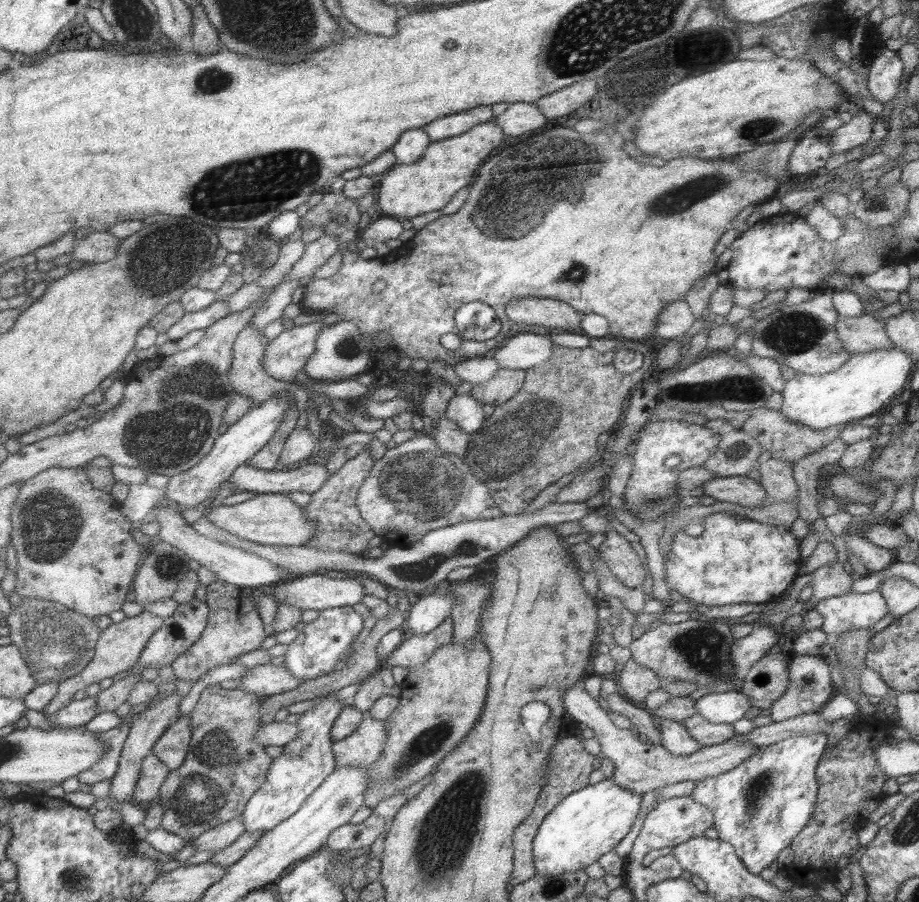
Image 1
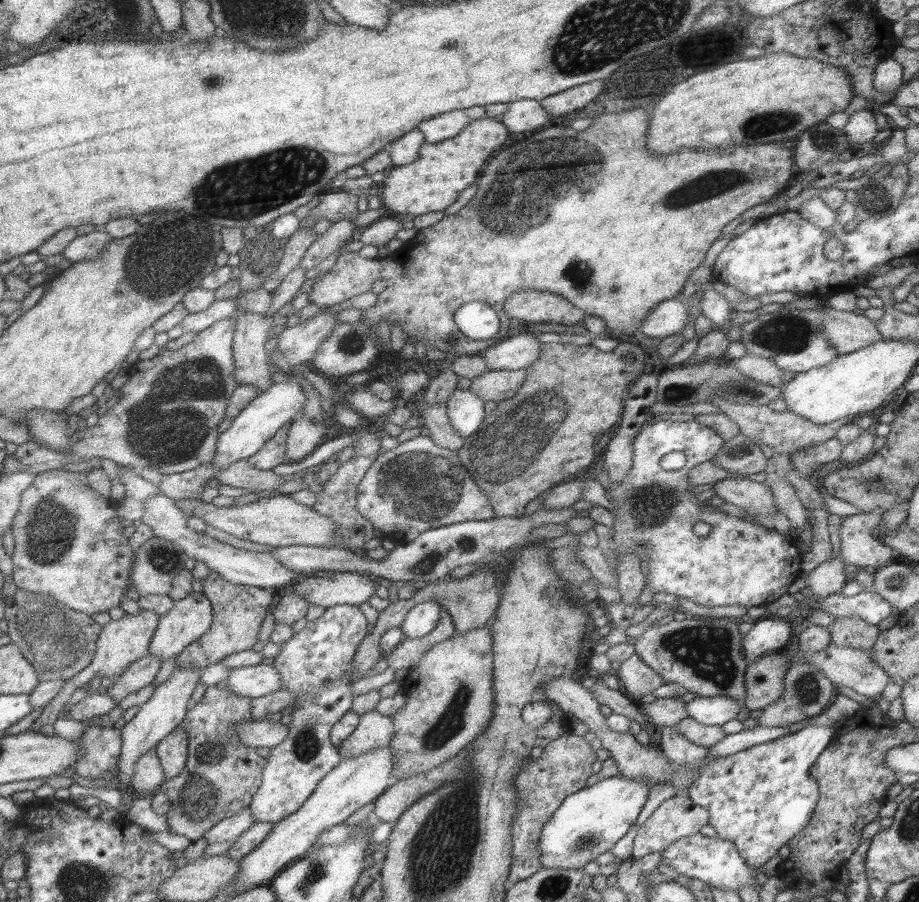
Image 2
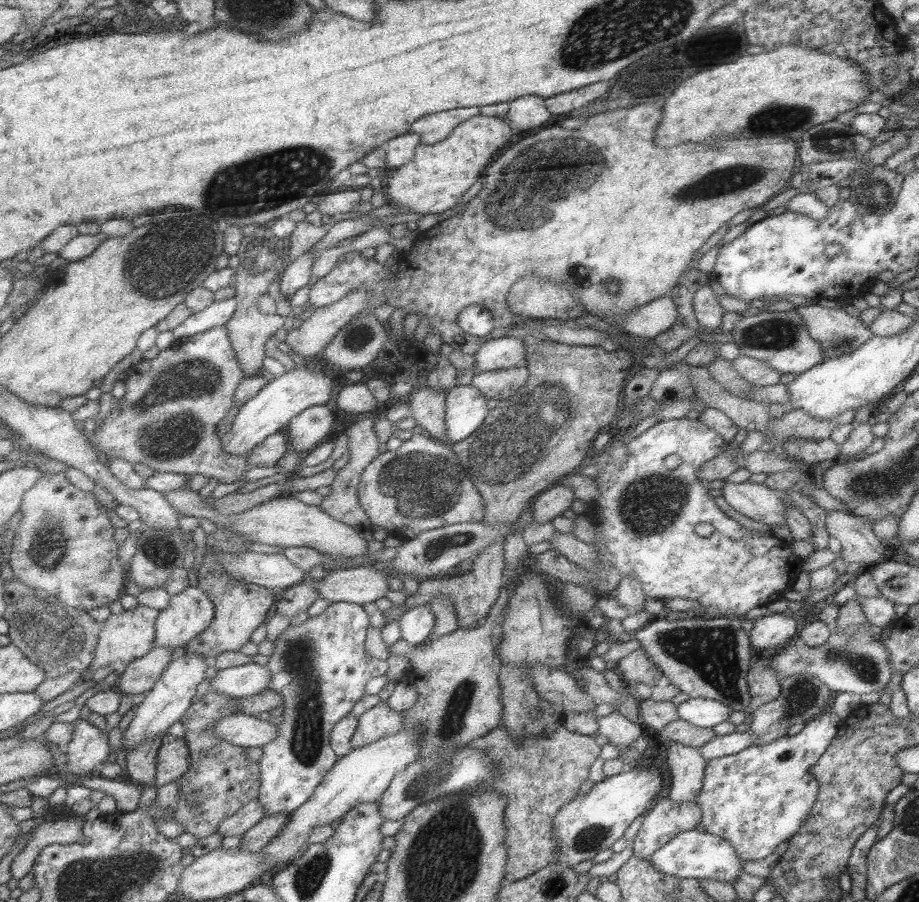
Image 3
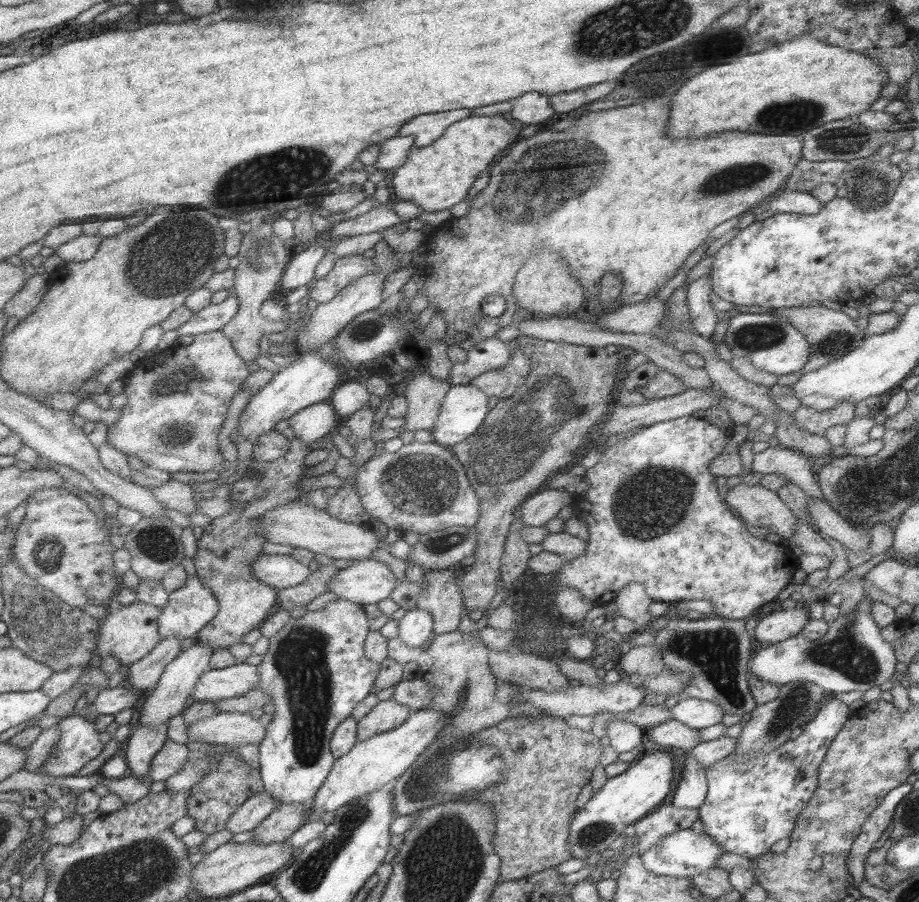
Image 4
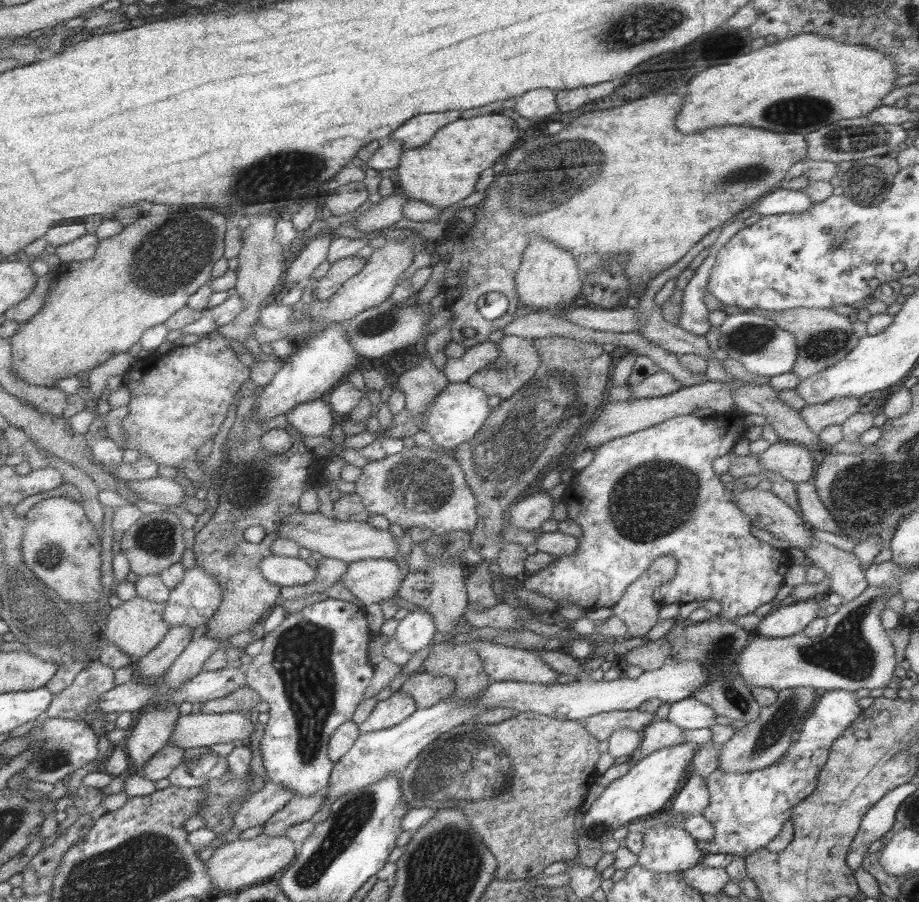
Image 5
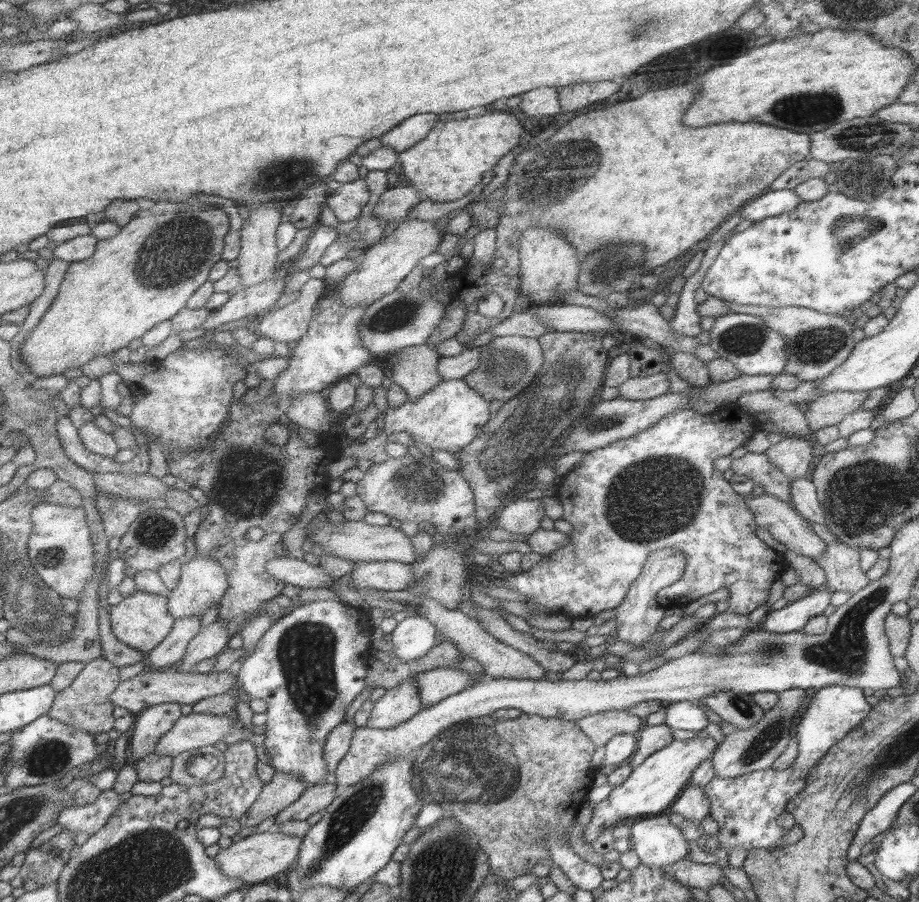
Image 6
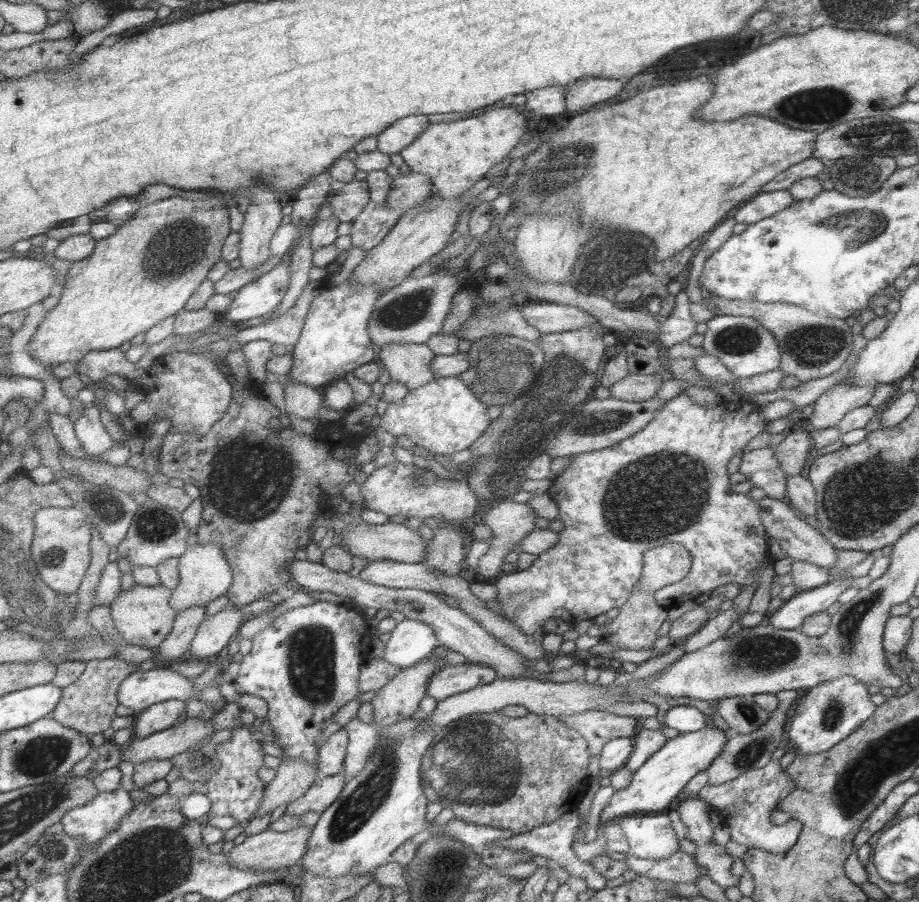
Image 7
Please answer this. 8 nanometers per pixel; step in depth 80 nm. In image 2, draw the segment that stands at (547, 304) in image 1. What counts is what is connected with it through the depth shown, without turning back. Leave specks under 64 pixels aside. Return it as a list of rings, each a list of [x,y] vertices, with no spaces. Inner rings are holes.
[[[518,290],[508,296],[502,307],[509,318],[517,318],[523,322],[572,325],[581,322],[585,315],[566,298],[536,290]]]

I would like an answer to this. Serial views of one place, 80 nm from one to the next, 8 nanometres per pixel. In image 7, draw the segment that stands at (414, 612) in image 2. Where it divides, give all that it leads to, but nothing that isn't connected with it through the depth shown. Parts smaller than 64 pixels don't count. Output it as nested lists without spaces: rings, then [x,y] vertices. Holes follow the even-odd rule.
[[[403,619],[390,632],[382,659],[404,669],[426,658],[439,644],[433,628],[418,620]]]

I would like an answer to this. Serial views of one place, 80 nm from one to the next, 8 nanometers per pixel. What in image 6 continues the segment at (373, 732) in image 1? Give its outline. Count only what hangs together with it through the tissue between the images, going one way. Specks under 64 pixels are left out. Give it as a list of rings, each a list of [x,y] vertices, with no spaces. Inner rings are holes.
[[[415,676],[407,677],[405,681],[402,681],[399,685],[396,685],[394,688],[387,689],[385,693],[374,702],[372,706],[372,711],[368,716],[367,722],[364,724],[367,728],[379,728],[379,729],[390,729],[391,727],[397,726],[399,723],[405,722],[408,718],[411,718],[419,709],[422,708],[418,694],[416,694],[416,686],[414,685],[414,680],[412,679]]]

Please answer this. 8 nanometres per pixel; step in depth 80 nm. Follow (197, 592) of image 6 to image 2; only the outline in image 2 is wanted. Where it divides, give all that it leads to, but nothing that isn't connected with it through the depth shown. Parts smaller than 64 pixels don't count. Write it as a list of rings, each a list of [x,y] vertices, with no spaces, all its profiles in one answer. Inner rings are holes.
[[[193,591],[185,598],[173,602],[169,613],[160,616],[155,632],[151,637],[147,652],[156,656],[160,662],[177,656],[188,644],[197,640],[210,627],[212,621],[212,607],[205,596]]]

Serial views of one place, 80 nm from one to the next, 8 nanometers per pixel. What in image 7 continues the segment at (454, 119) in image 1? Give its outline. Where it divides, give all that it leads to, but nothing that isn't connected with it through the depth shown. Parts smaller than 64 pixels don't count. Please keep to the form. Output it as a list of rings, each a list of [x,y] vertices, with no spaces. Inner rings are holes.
[[[410,115],[395,120],[385,131],[377,135],[377,149],[388,155],[397,154],[409,146],[429,124],[426,115]]]

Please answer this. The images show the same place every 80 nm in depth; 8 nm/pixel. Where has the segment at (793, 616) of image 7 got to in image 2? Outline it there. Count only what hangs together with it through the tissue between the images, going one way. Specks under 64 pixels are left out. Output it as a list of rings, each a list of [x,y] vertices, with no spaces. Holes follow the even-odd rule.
[[[764,615],[752,621],[752,627],[740,638],[742,655],[749,662],[755,661],[764,653],[785,648],[791,625],[786,618]]]

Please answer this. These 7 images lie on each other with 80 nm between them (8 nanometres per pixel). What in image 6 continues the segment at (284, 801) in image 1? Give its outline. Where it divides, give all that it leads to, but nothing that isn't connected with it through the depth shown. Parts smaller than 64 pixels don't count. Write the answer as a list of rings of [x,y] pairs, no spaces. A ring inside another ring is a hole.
[[[339,600],[305,602],[293,607],[286,616],[271,624],[251,654],[240,664],[234,690],[266,702],[266,723],[261,731],[265,738],[264,750],[269,754],[268,765],[274,772],[298,776],[304,780],[302,783],[305,788],[331,779],[322,757],[323,745],[331,729],[344,721],[350,704],[366,686],[365,674],[371,662],[369,650],[372,629],[365,608],[353,608]]]

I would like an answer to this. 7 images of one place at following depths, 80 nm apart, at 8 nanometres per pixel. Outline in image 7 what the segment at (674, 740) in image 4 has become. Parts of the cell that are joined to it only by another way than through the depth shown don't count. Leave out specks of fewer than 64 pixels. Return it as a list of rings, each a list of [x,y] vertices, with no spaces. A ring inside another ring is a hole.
[[[639,727],[632,739],[633,749],[623,764],[623,767],[627,767],[631,772],[637,770],[645,760],[659,750],[668,740],[661,733],[661,727],[654,730]]]

